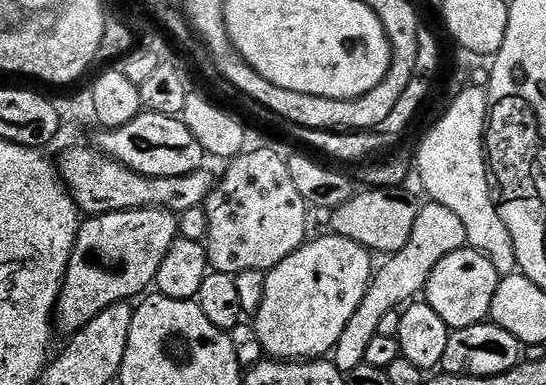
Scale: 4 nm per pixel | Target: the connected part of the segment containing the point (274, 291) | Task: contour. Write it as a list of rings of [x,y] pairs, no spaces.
[[[332,232],[326,238],[306,241],[287,260],[283,260],[265,276],[263,300],[259,304],[251,325],[259,332],[259,344],[263,344],[265,354],[273,360],[321,360],[337,347],[347,320],[355,316],[355,308],[363,300],[369,282],[375,273],[375,258],[364,246],[355,240],[347,240]]]

